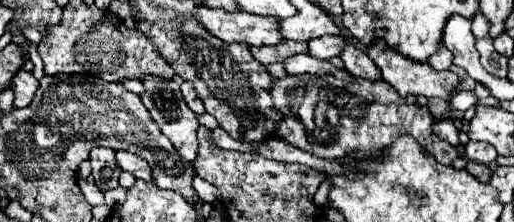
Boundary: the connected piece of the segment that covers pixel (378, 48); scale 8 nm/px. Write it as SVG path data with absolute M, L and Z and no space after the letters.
M381 39L373 41L373 45L367 45L367 55L373 59L373 63L381 69L383 79L397 89L399 95L425 95L425 97L443 97L449 99L451 89L459 83L459 77L453 71L435 71L429 63L417 63L411 59L405 59L401 55L397 55L397 51L393 51L391 47L387 47L387 43L383 43Z

